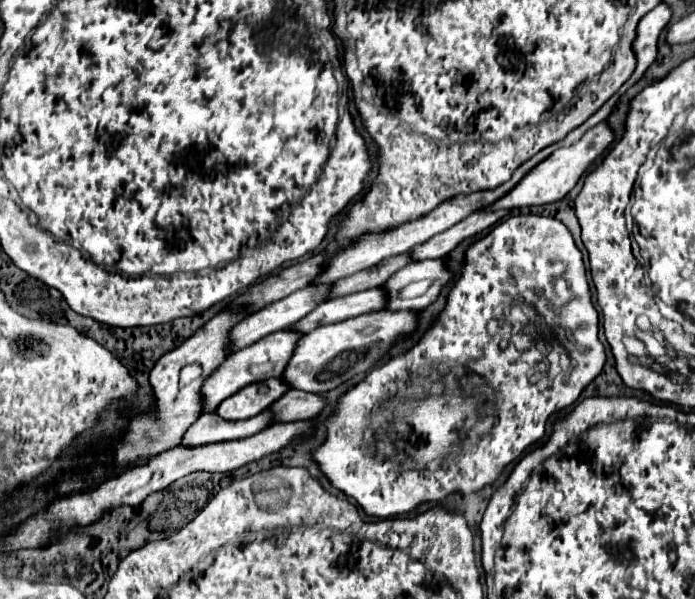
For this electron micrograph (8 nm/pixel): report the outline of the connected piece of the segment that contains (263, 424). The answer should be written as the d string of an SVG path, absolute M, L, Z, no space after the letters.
M262 411L256 417L244 419L244 421L226 421L218 417L216 413L200 415L188 431L182 437L184 447L198 447L198 445L210 445L210 443L222 443L230 439L246 439L250 435L256 435L258 431L266 429L270 425L270 413Z

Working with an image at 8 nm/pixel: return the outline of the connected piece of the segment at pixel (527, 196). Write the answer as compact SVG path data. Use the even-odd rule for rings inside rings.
M600 123L596 127L592 127L590 131L586 131L582 135L582 139L570 147L562 147L556 149L550 157L546 157L542 163L538 163L534 169L530 169L518 183L518 187L514 187L510 193L506 193L504 197L500 197L498 201L494 201L492 205L488 205L482 211L500 211L500 209L520 209L520 207L532 207L532 205L544 205L544 203L554 203L558 199L562 199L564 195L568 195L572 191L572 187L578 183L578 179L582 177L582 173L588 169L588 165L604 153L604 149L614 141L614 133L610 131L610 127L606 123Z

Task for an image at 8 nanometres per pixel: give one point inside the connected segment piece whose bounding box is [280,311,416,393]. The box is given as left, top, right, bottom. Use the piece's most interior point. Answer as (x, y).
(328, 356)

